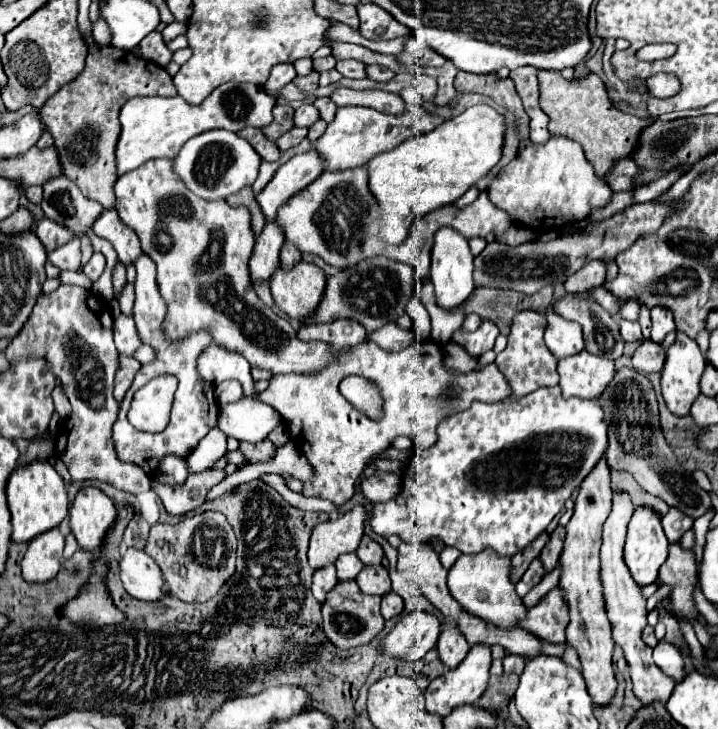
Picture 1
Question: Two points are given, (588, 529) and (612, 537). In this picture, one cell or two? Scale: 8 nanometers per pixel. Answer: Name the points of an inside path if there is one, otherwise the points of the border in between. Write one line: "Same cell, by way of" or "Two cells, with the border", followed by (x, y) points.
Two cells, with the border (613, 493), (612, 510), (603, 526), (602, 546), (600, 547), (600, 581), (604, 588), (606, 611), (609, 617)

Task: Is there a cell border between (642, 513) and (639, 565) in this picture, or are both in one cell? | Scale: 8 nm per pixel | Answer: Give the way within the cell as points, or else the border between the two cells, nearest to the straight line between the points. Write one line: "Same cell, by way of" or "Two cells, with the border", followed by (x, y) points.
Same cell, by way of (642, 562)

